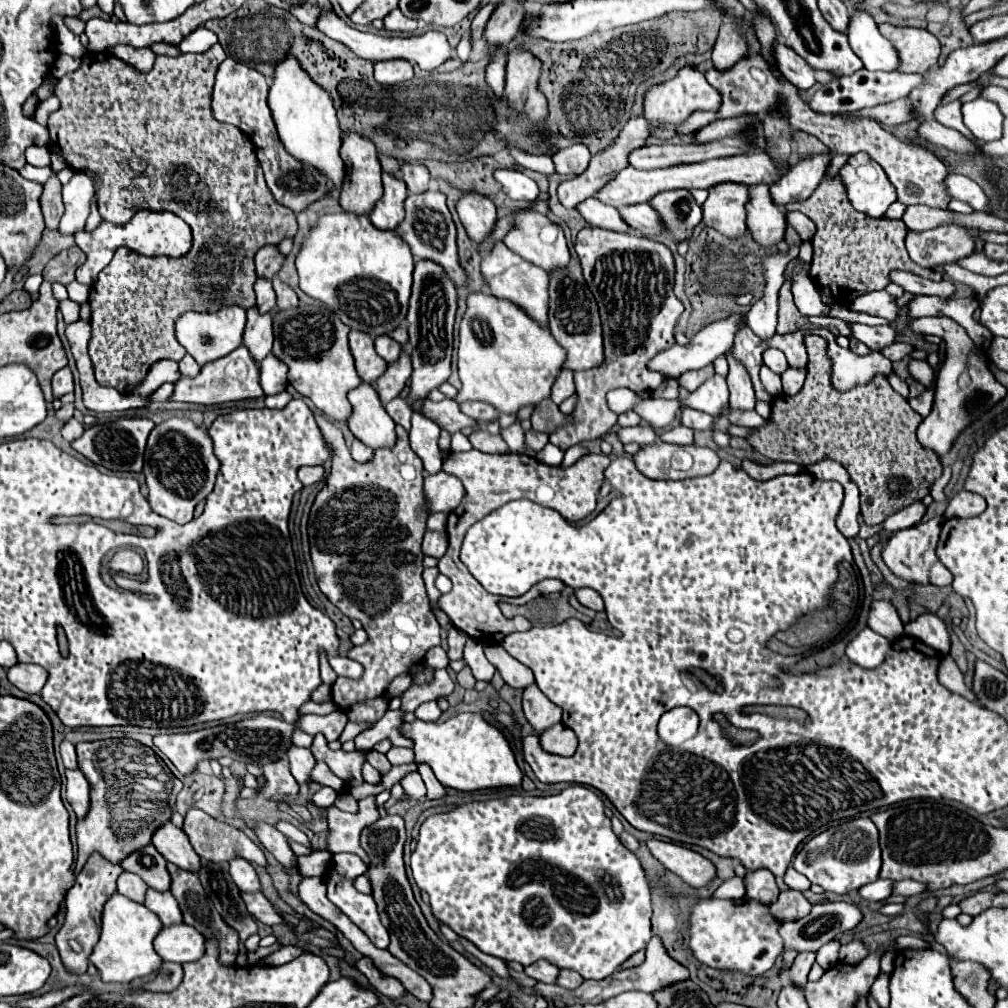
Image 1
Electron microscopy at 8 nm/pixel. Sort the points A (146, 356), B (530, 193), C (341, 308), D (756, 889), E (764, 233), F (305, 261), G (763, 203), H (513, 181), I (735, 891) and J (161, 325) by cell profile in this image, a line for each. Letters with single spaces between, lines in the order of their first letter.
A J
B H
C F
D
E G
I

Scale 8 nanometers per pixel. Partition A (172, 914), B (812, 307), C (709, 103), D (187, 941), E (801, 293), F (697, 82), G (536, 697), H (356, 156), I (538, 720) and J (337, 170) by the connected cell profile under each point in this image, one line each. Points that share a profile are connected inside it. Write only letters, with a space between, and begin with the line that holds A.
A
B E
C F
D
G I
H
J

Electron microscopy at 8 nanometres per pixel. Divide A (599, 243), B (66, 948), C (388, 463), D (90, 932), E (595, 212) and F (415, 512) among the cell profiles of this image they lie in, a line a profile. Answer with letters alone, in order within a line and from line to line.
A
B D
C F
E

